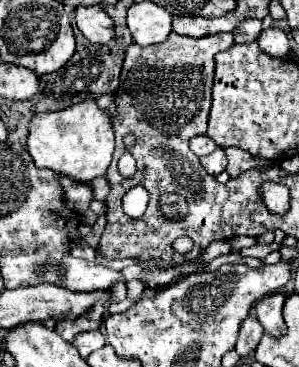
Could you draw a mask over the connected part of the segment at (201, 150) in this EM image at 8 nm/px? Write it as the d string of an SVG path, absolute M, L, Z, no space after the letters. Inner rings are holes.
M195 136L191 142L189 142L191 150L197 154L197 156L207 156L211 154L213 150L217 150L217 144L213 140L209 140L209 136Z

